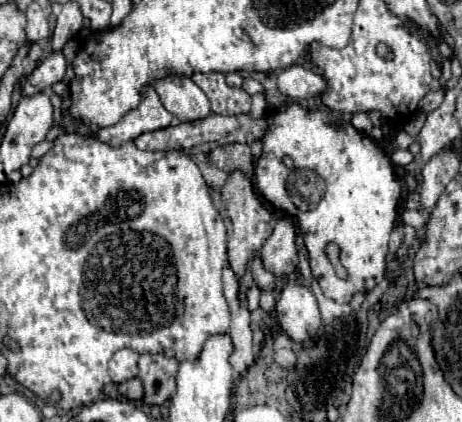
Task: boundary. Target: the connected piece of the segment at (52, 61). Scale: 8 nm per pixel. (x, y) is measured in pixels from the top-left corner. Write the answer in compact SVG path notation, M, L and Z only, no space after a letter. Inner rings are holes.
M51 53L39 63L39 67L23 79L23 95L35 95L49 89L53 83L61 81L65 75L65 57L63 53Z

